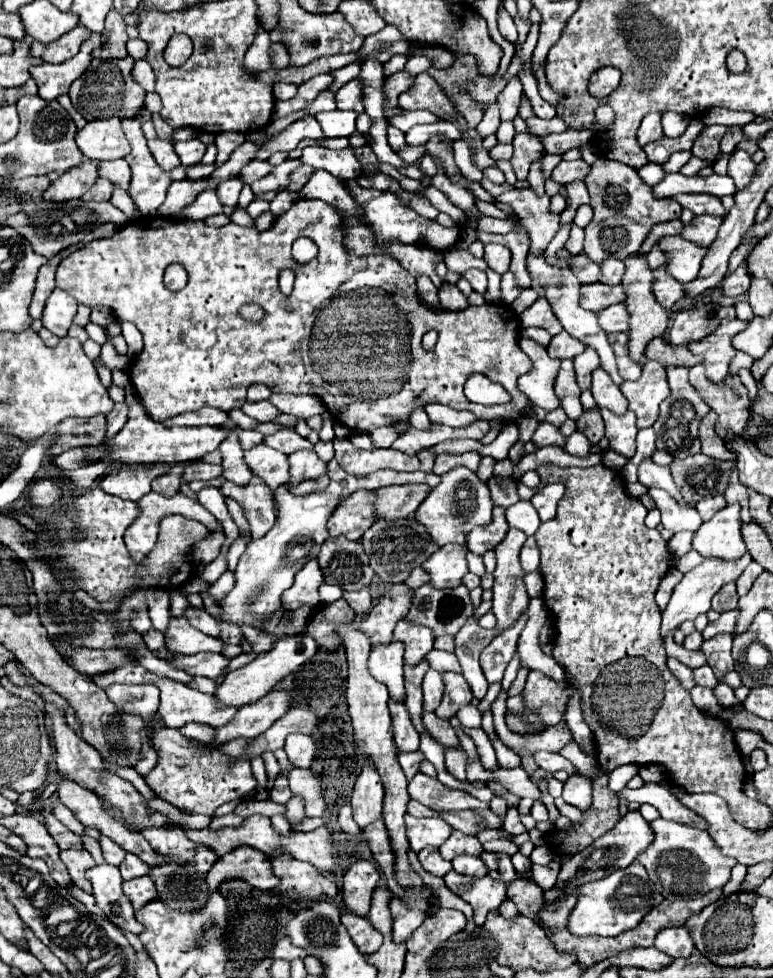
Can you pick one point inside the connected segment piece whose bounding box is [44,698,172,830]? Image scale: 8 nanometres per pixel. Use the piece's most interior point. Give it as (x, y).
(75, 759)

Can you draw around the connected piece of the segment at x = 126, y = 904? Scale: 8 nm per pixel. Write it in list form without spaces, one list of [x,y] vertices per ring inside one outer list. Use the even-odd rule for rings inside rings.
[[[98,864],[86,870],[86,878],[92,882],[92,894],[96,904],[106,912],[106,916],[122,930],[140,934],[142,924],[134,918],[134,908],[130,900],[122,894],[122,876],[114,864]]]

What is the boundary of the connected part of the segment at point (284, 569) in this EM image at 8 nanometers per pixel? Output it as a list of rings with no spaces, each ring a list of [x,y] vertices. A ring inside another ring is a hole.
[[[330,460],[328,462],[328,478],[330,484],[322,490],[322,492],[312,492],[312,494],[304,494],[304,496],[296,496],[292,494],[286,486],[280,486],[278,490],[274,490],[274,500],[276,500],[276,510],[278,510],[278,518],[274,528],[262,536],[260,540],[252,540],[246,548],[246,552],[240,556],[238,568],[234,572],[236,576],[236,586],[234,590],[220,602],[222,608],[222,620],[226,622],[244,622],[248,626],[260,628],[258,620],[270,616],[274,610],[280,608],[280,596],[286,588],[292,586],[294,574],[312,558],[318,556],[322,542],[330,536],[326,522],[330,520],[334,508],[338,508],[338,504],[342,500],[346,500],[346,496],[350,496],[356,490],[378,490],[382,486],[390,486],[390,484],[412,484],[412,482],[426,482],[428,486],[436,486],[440,482],[440,478],[436,474],[426,474],[422,470],[416,472],[396,472],[396,470],[378,470],[372,472],[368,476],[350,476],[348,472],[344,472],[344,468],[336,462]],[[294,544],[304,544],[308,548],[308,556],[298,560],[298,562],[290,562],[288,560],[288,550]]]

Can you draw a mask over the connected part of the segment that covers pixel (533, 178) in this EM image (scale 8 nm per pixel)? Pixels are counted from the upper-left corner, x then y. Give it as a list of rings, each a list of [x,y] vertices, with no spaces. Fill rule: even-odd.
[[[534,160],[530,166],[530,174],[528,174],[528,182],[530,188],[534,192],[538,192],[538,196],[544,194],[544,174],[542,174],[542,160]]]

